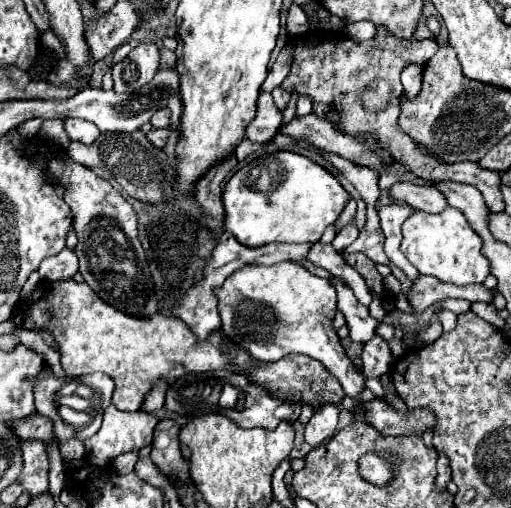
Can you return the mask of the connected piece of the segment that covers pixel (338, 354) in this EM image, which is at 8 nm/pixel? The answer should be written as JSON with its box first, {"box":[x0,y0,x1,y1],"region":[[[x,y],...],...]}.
{"box":[214,261,366,401],"region":[[[290,261],[276,265],[244,265],[234,271],[222,287],[216,287],[214,295],[218,297],[218,311],[222,317],[220,329],[254,359],[280,361],[290,353],[308,355],[320,361],[354,401],[366,389],[362,371],[358,371],[348,359],[332,329],[336,315],[336,291],[328,279],[316,277]]]}

